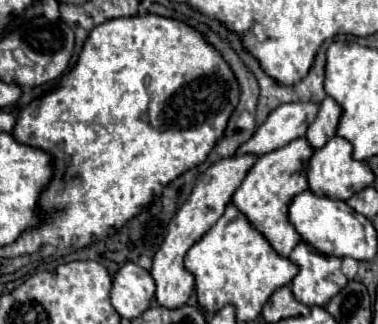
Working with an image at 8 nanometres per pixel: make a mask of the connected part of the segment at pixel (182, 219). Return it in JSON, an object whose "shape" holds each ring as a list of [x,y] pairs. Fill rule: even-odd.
{"shape":[[[234,155],[234,157],[228,157],[228,159],[214,163],[202,175],[198,175],[198,181],[194,185],[192,195],[176,211],[174,219],[168,225],[168,233],[164,237],[164,243],[160,245],[160,249],[156,251],[156,255],[152,259],[150,275],[156,281],[156,301],[160,307],[182,307],[182,305],[186,305],[190,293],[194,291],[194,277],[184,269],[184,255],[222,217],[226,205],[232,199],[232,193],[240,187],[242,179],[246,177],[246,173],[254,165],[254,161],[256,161],[254,155],[240,155],[240,157]]]}

